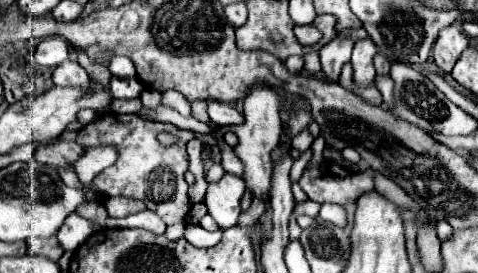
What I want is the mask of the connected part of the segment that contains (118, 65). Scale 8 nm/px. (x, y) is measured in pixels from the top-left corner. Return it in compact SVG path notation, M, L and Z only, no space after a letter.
M114 56L114 58L110 60L108 70L112 72L112 76L124 76L124 78L136 76L134 64L132 64L132 62L130 62L130 58L126 58L126 56Z

